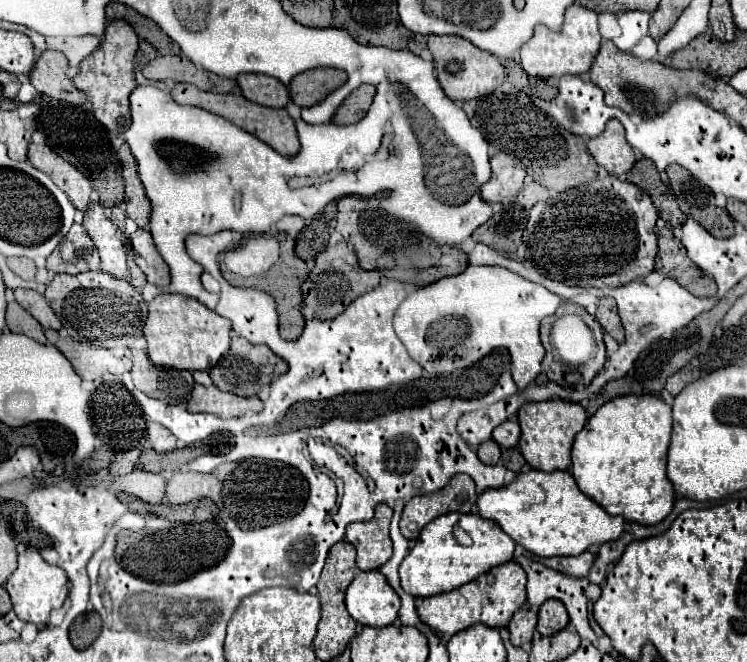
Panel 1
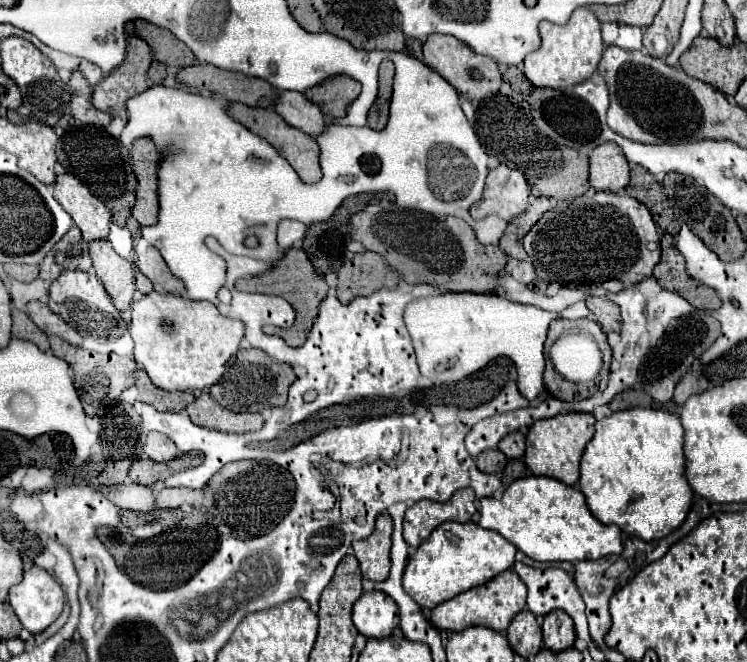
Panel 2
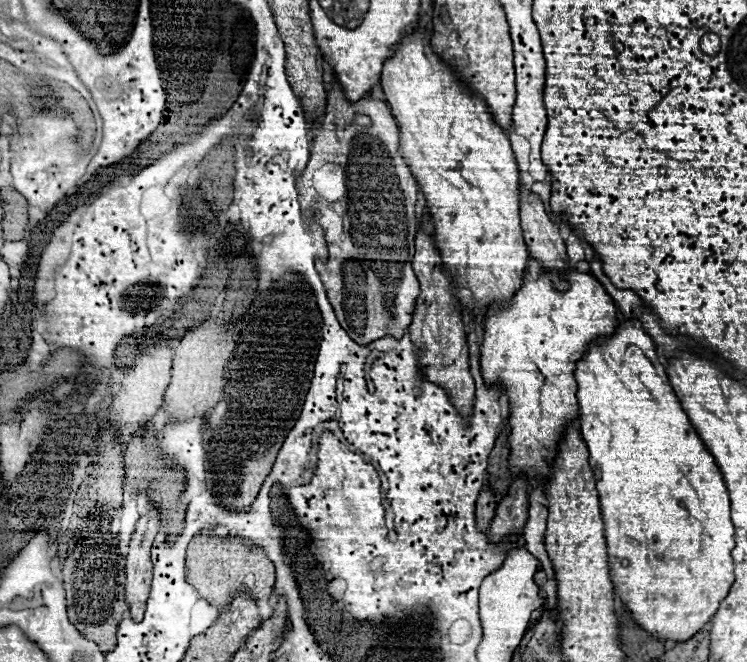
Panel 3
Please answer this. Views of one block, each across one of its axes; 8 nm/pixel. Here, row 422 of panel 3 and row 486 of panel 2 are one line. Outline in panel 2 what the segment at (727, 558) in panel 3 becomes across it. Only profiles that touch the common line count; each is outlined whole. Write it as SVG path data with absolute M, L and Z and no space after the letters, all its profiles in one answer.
M630 408L624 412L614 412L612 416L596 422L596 432L594 432L592 440L588 442L584 456L582 456L582 464L580 464L580 490L586 496L586 504L592 512L592 516L598 518L602 524L616 524L624 534L638 536L646 542L652 542L652 540L660 540L660 538L668 536L670 532L674 532L676 528L680 528L688 516L688 510L690 510L692 498L694 498L694 490L686 480L686 466L684 464L686 464L686 460L684 460L684 428L682 428L678 416L664 412L664 410L654 410L654 408Z

